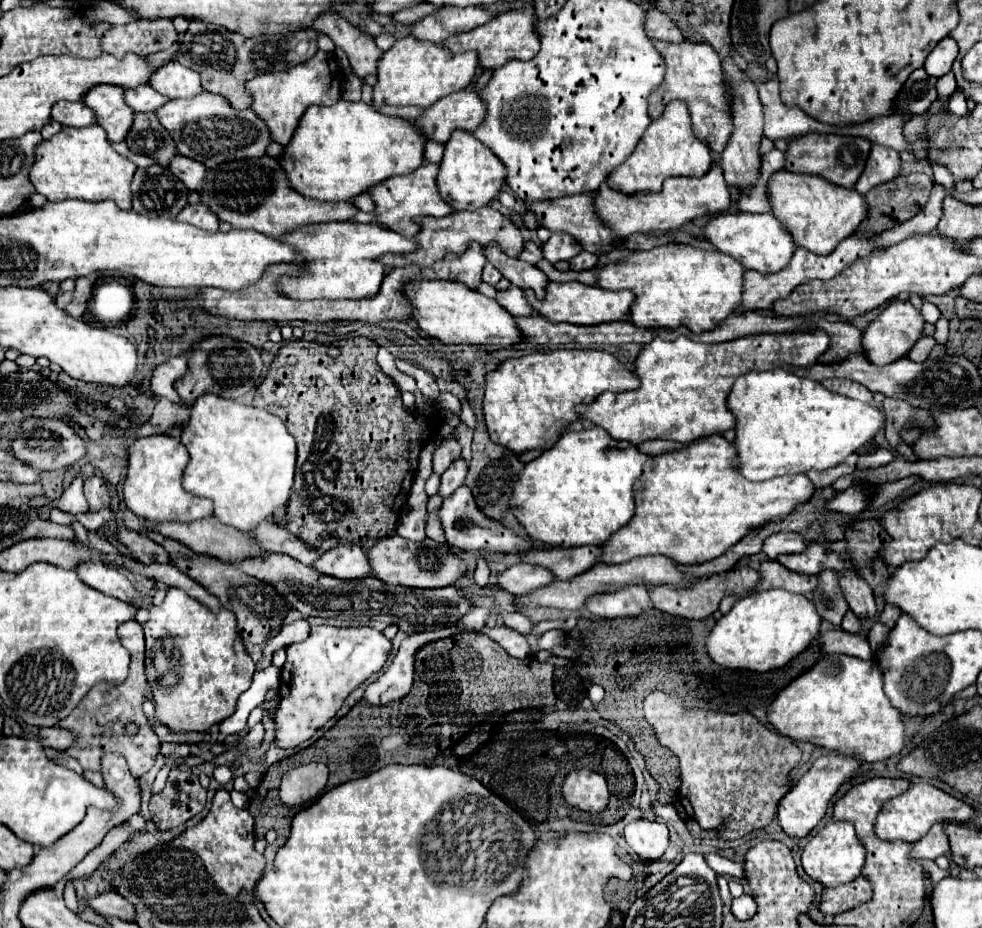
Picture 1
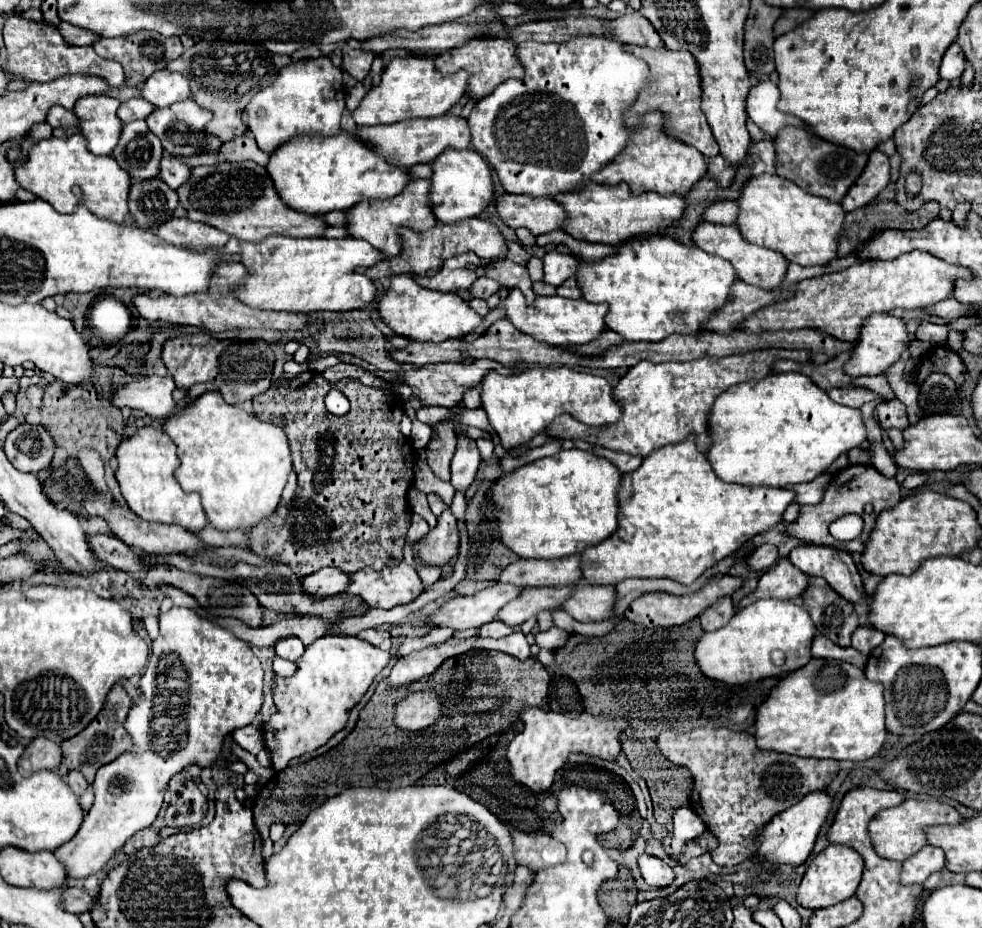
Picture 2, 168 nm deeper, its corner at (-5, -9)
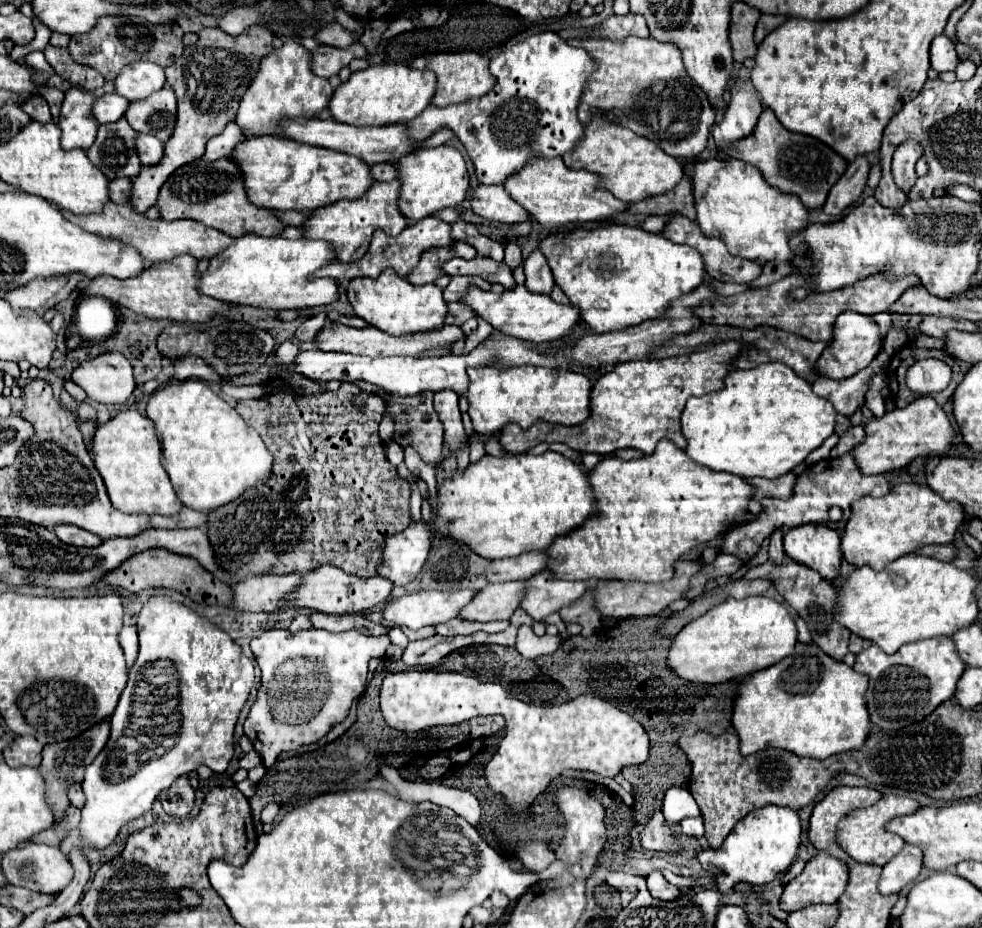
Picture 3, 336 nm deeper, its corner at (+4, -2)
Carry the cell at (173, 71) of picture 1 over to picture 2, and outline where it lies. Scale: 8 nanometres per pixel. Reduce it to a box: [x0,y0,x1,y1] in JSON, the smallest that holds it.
[142,69,192,107]

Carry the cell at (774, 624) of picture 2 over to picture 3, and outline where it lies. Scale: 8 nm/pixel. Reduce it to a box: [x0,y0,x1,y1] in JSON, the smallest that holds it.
[667,596,797,684]

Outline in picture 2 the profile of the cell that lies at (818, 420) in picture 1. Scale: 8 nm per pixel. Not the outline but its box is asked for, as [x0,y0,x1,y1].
[706,373,866,487]

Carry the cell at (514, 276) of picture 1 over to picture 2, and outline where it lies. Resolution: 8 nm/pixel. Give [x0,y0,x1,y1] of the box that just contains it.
[484,259,536,303]

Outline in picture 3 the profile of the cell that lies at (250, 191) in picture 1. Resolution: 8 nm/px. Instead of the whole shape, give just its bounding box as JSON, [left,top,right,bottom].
[157,158,285,238]

